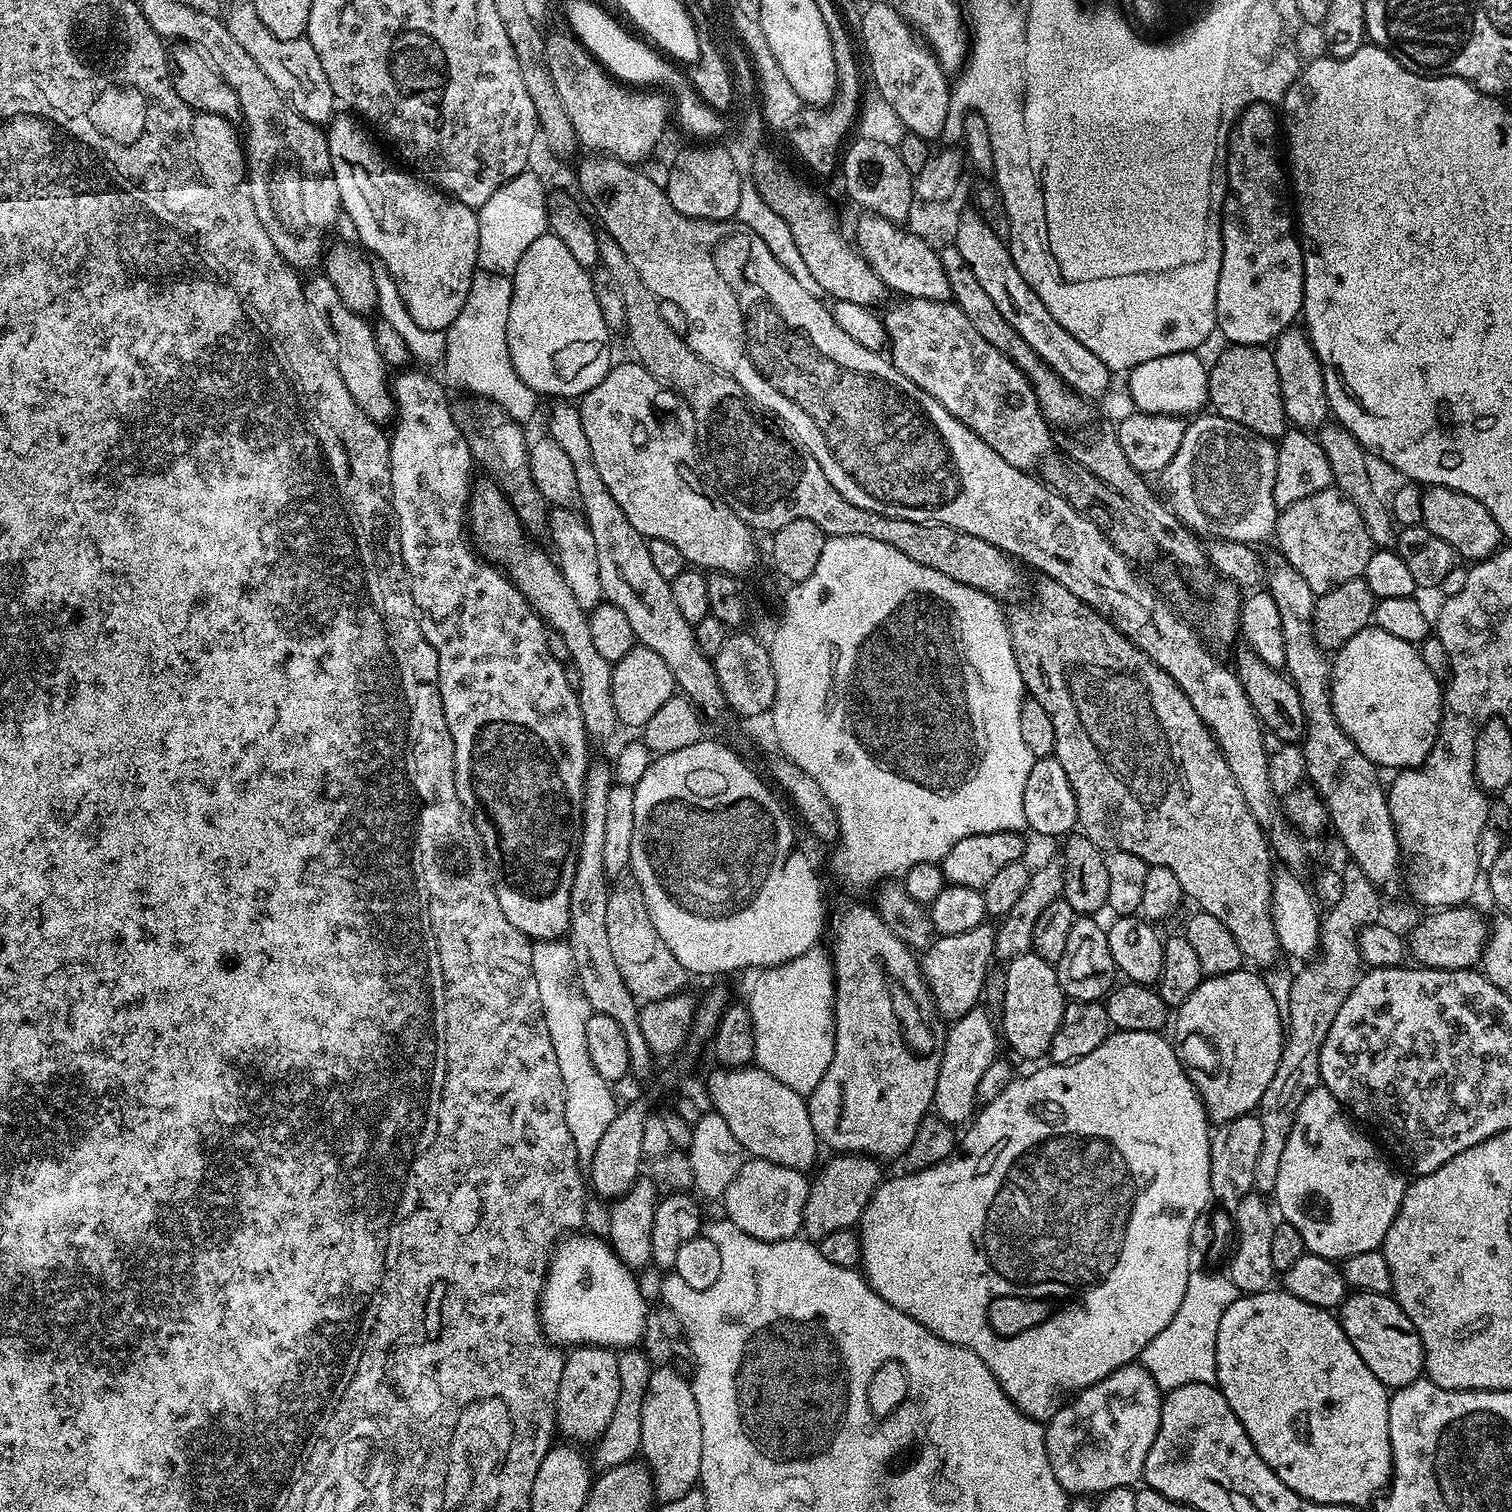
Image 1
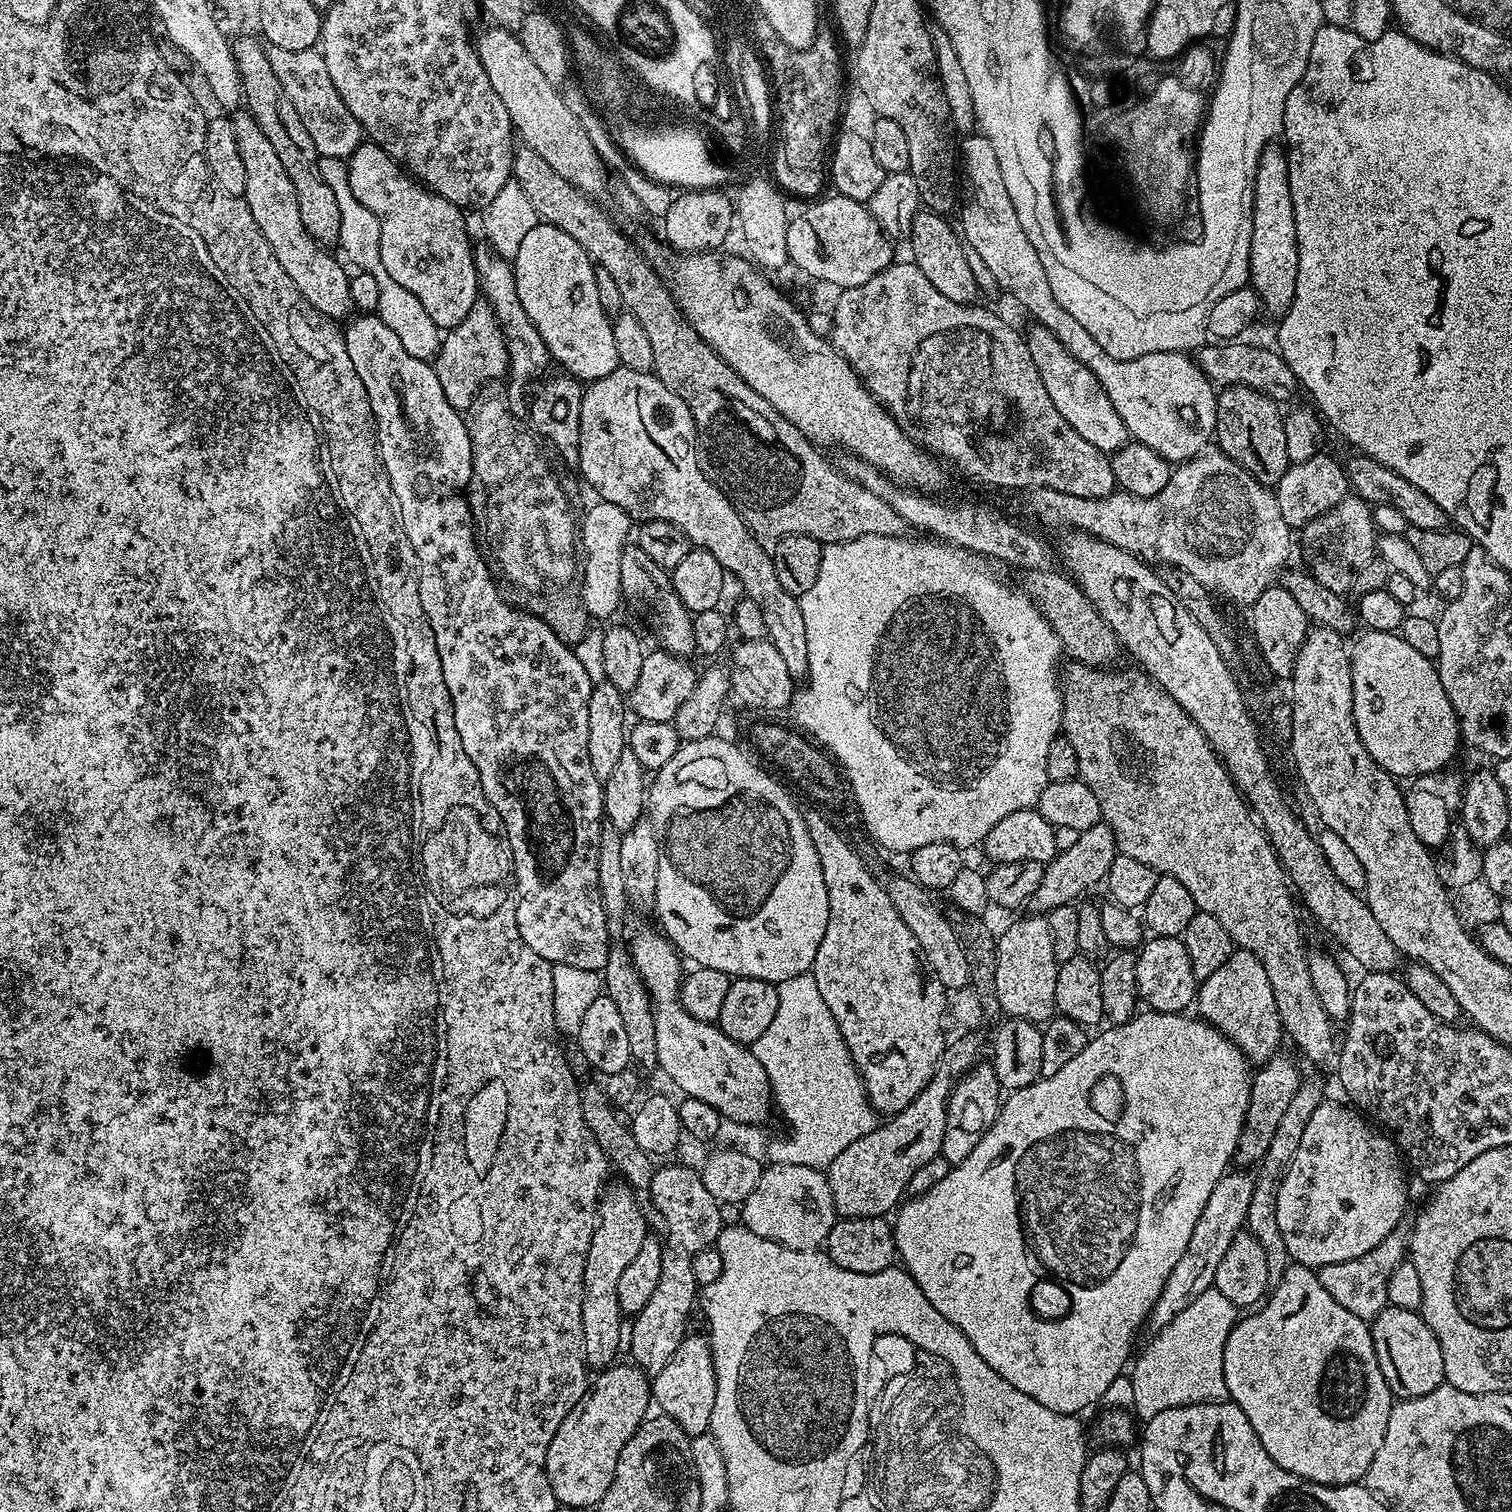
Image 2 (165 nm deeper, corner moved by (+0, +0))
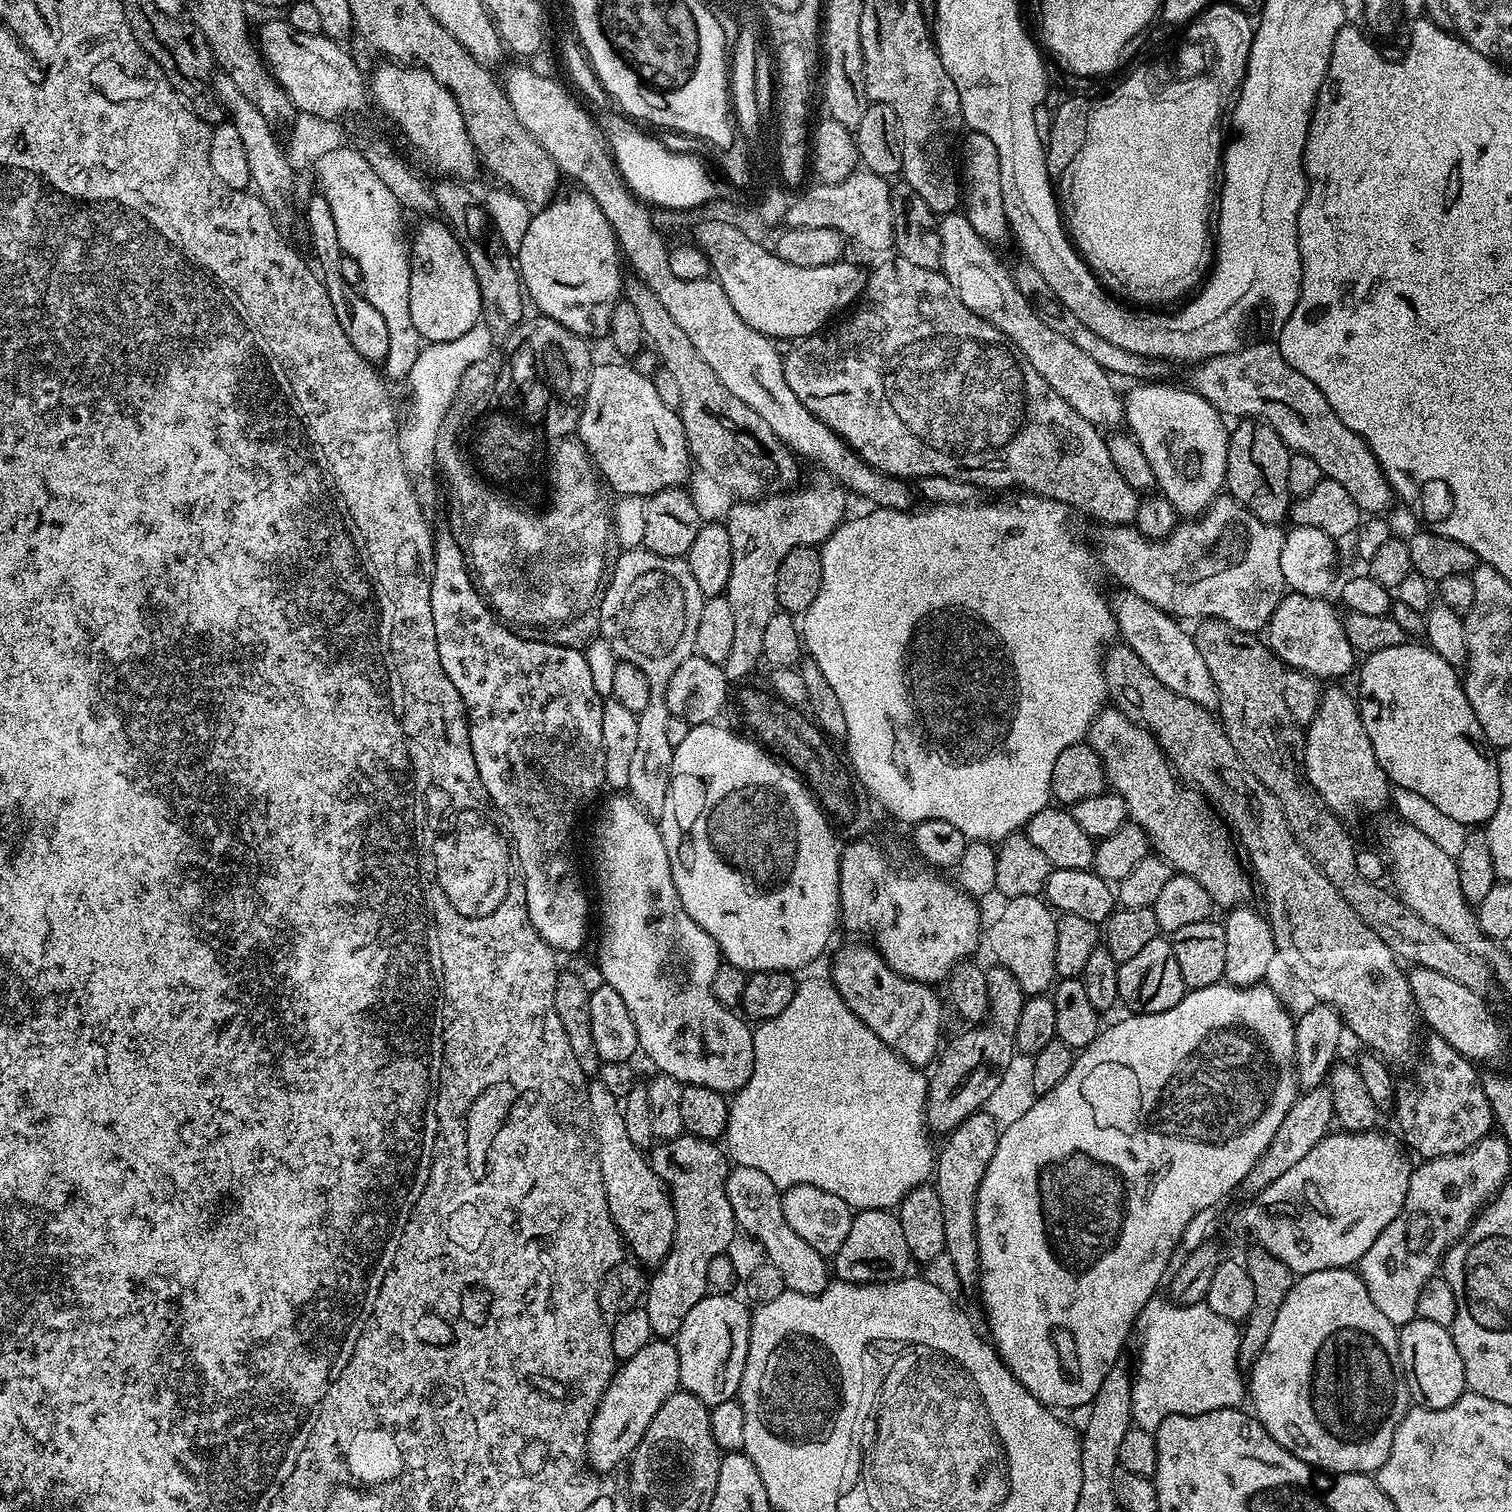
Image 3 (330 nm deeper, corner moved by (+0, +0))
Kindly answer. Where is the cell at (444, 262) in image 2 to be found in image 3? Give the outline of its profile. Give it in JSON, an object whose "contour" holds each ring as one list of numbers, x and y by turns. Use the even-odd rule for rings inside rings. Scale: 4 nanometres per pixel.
{"contour":[[428,218,410,240,410,318,418,329,421,341,450,342,481,323,482,309,478,278,470,270,470,262,460,240,443,219]]}

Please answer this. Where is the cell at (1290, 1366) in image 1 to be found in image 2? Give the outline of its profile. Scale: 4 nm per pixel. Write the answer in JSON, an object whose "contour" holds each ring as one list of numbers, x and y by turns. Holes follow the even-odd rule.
{"contour":[[1295,1262,1289,1263,1286,1274,1282,1274,1267,1299,1245,1316,1248,1316,1245,1320,1244,1317,1237,1319,1236,1325,1230,1330,1230,1338,1226,1338,1224,1373,1231,1403,1236,1404,1242,1414,1246,1414,1246,1418,1250,1418,1250,1426,1254,1426,1254,1434,1258,1434,1258,1442,1266,1446,1266,1454,1270,1454,1270,1458,1274,1458,1274,1462,1278,1462,1282,1470,1290,1470,1290,1474,1298,1474,1298,1478,1315,1484,1354,1484,1363,1481,1370,1462,1374,1462,1374,1454,1378,1454,1378,1446,1382,1446,1382,1438,1386,1438,1386,1422,1390,1422,1390,1410,1394,1403,1390,1386,1386,1378,1382,1378,1382,1366,1378,1366,1378,1354,1374,1354,1369,1321,1338,1306,1338,1302,1330,1298,1326,1286,1318,1282,1316,1272,1306,1264]]}

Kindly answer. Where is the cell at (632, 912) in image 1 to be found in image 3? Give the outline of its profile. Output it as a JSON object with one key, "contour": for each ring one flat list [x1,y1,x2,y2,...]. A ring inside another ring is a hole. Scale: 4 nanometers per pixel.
{"contour":[[641,546,621,551,615,557,615,563,610,568,608,587,601,600,599,635,606,642,610,642,617,658,638,666,638,670,642,670,642,674,646,674,650,682,650,706,646,706,646,710,639,712,636,717,638,742,630,761,630,780,626,789,627,795,635,800,637,806,649,814,660,813,662,806,666,806,670,790,674,749,670,746,666,735,666,724,670,713,666,706,664,691,670,678,674,678,674,670,678,670,678,666,682,666,682,662,686,662,686,658,695,653,698,617,702,615,705,599,702,590,698,590,698,582,694,582,694,574,690,574,687,559,654,554]]}

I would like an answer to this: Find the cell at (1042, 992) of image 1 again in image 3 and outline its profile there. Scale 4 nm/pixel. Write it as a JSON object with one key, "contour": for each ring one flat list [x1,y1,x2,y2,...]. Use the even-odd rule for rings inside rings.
{"contour":[[1023,896,1014,898,1005,903,1000,917,992,924,992,933,987,933,986,940,992,943,992,952,995,963,1001,964,1014,978,1018,978,1018,986,1024,991,1025,997,1039,996,1047,993,1053,987,1057,979,1056,967,1054,966,1054,942,1056,941,1056,921,1053,909,1040,896]]}

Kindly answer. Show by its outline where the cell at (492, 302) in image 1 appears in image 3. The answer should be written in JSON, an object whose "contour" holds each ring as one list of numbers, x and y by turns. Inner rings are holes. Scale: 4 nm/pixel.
{"contour":[[481,322,466,330,466,334,461,334,458,338,450,338,450,342,425,343,410,374,406,377,406,384,412,387,412,413,408,416,408,425,405,428,403,425,399,429,400,449,408,475,416,478,412,488,421,505,429,506,428,504,436,500,436,486,429,479,436,464,436,444,440,441,442,422,450,410,462,374,474,362,482,362,492,356,491,331,493,332,493,329,487,323]]}

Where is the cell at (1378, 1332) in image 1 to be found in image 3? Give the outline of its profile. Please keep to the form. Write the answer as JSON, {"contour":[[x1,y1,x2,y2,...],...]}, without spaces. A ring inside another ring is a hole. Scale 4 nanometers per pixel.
{"contour":[[1415,1319,1399,1329,1400,1357,1404,1367,1404,1377,1408,1383,1408,1395,1421,1408,1442,1410,1454,1406,1458,1398,1468,1388,1466,1370,1462,1366,1462,1354,1454,1346,1454,1338,1449,1329,1438,1326,1438,1322]]}

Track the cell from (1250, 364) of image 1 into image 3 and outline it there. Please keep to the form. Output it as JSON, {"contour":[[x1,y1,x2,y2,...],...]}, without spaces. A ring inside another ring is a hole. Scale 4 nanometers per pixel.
{"contour":[[1244,418,1228,437,1226,454,1227,495,1249,508,1262,522,1280,524,1290,512,1290,493,1286,486,1286,473,1290,467,1290,449,1278,438,1270,425,1256,418]]}

